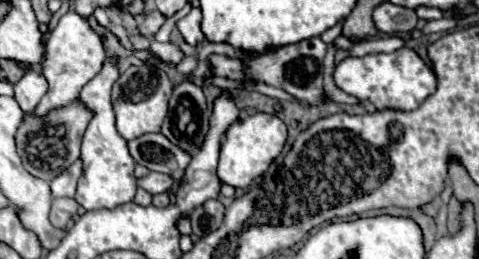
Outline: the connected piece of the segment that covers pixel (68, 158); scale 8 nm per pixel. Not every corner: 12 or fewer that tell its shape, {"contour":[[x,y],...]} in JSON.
{"contour":[[74,100],[16,130],[22,166],[50,182],[78,156],[94,112]]}

